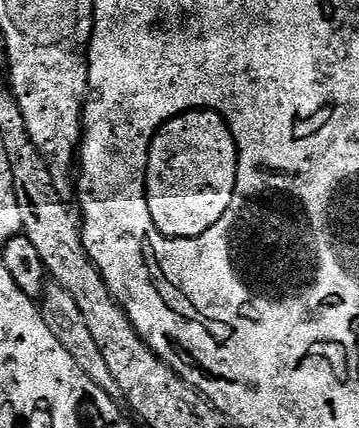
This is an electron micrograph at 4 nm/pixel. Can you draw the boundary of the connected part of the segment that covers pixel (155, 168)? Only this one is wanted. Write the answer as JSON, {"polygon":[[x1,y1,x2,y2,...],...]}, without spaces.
{"polygon":[[187,110,184,114,169,118,154,136,146,165,146,199,155,228,165,238,198,238,208,232,208,228,212,228,212,224,216,224,216,220,228,212,237,175,238,146,221,114,215,110]]}

